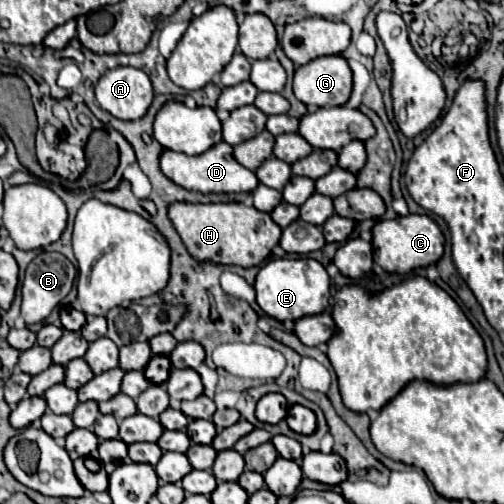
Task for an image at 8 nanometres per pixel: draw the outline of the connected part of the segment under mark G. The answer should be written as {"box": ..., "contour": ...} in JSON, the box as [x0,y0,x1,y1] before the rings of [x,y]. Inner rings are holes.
{"box":[293,55,351,105],"contour":[[[341,55],[317,57],[295,71],[293,93],[305,105],[345,105],[351,95],[351,69]]]}

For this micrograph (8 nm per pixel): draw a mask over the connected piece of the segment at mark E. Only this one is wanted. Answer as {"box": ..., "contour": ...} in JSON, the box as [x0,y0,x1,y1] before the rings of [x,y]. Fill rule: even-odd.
{"box":[255,259,331,321],"contour":[[[271,259],[267,265],[263,265],[255,277],[255,293],[257,293],[257,305],[261,311],[277,321],[295,321],[305,315],[321,313],[325,307],[329,307],[331,299],[331,279],[325,271],[325,267],[315,259]]]}

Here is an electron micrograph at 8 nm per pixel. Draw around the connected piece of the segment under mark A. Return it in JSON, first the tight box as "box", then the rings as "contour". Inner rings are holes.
{"box":[95,67,153,119],"contour":[[[135,67],[109,69],[95,85],[97,103],[117,119],[139,119],[153,101],[149,77]]]}

